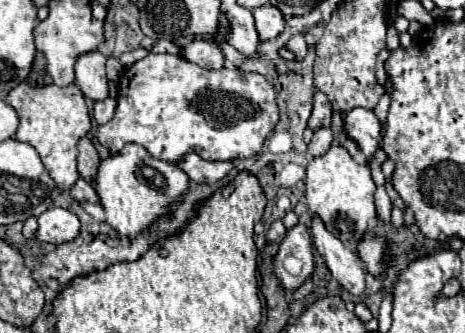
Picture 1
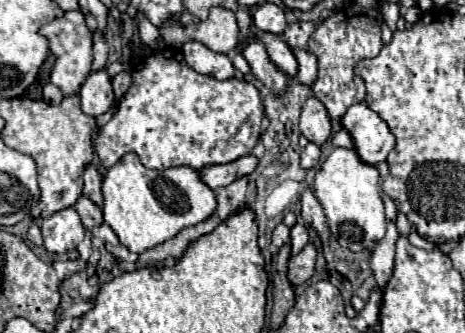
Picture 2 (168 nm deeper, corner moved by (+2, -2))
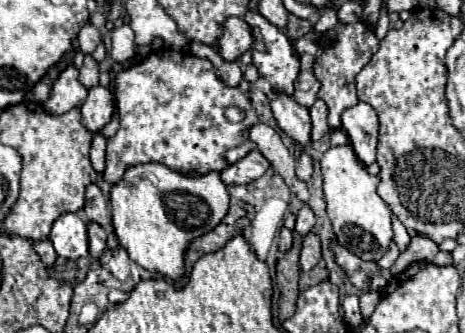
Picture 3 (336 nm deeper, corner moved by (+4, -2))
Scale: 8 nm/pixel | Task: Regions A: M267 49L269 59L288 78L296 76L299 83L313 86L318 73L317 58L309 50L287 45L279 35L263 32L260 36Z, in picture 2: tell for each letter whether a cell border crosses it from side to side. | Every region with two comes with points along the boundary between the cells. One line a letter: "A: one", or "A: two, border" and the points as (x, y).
A: two, border (293, 47), (291, 50), (297, 64), (296, 75)

